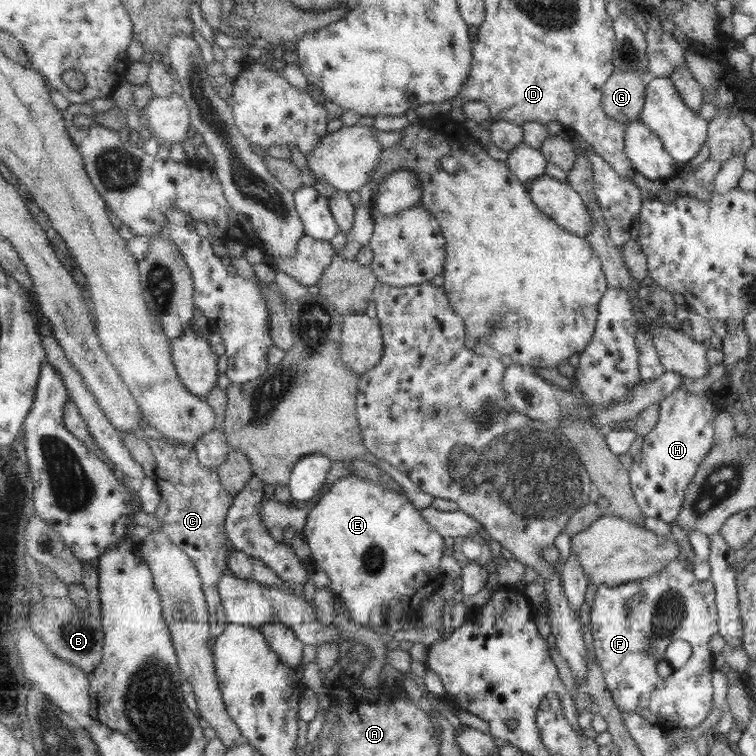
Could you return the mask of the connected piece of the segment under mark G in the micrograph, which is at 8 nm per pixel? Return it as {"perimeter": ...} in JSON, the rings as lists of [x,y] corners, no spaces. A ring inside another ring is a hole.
{"perimeter":[[[636,72],[611,73],[601,87],[601,109],[617,122],[637,120],[646,84]]]}

